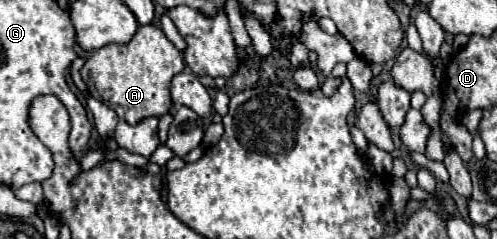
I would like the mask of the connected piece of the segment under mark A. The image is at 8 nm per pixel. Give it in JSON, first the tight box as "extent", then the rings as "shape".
{"extent":[81,26,183,124],"shape":[[[139,26],[129,44],[107,44],[91,52],[81,68],[81,76],[93,98],[117,112],[129,124],[147,116],[163,116],[171,108],[171,78],[183,72],[183,54],[167,40],[159,26]]]}

